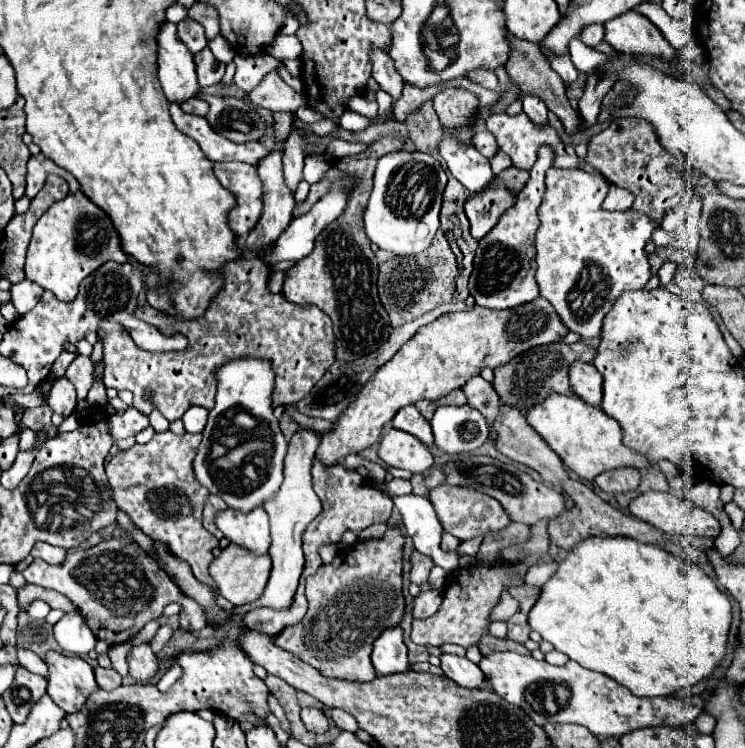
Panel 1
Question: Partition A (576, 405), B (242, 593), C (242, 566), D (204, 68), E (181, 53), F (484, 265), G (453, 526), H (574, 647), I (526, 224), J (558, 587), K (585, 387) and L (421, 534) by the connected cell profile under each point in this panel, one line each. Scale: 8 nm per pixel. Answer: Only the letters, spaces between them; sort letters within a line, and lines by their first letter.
A
B C
D
E
F I
G
H J
K
L

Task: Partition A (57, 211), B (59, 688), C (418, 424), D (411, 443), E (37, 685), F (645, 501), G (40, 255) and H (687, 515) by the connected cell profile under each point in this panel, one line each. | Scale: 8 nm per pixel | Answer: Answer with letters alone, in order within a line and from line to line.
A G
B
C
D
E
F H

